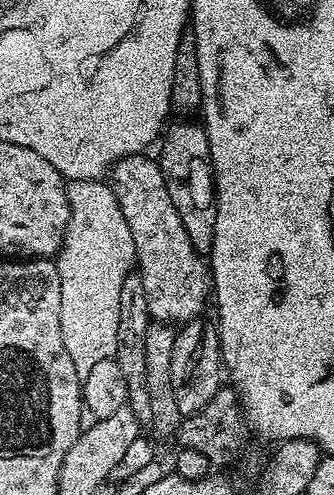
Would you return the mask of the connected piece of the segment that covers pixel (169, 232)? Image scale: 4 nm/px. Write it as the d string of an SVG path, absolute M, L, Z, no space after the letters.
M137 153L120 159L108 174L116 199L124 211L136 258L136 273L144 283L144 295L151 318L158 323L199 320L212 297L212 274L207 258L194 249L176 207L168 195L159 162Z

